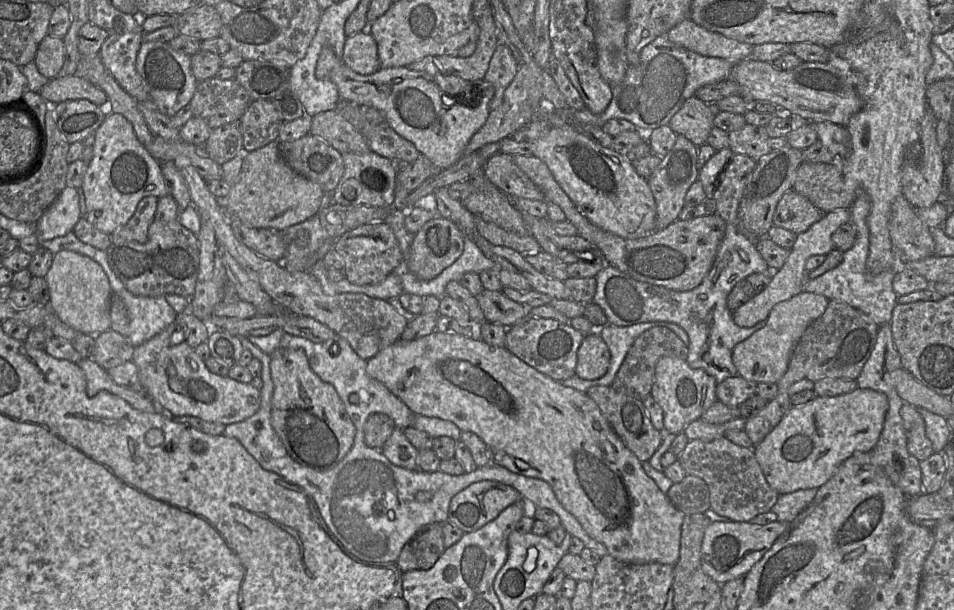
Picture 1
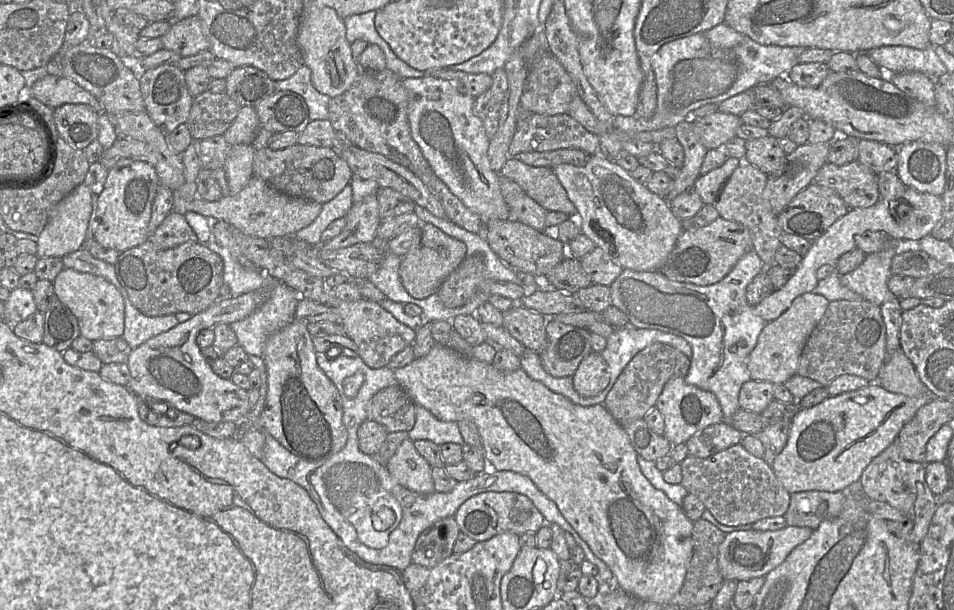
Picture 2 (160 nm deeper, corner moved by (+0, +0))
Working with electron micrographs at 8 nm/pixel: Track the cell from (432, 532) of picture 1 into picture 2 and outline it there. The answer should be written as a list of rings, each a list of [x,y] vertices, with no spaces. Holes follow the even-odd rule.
[[[446,517],[423,531],[415,544],[413,564],[433,567],[451,556],[460,528],[453,517]]]

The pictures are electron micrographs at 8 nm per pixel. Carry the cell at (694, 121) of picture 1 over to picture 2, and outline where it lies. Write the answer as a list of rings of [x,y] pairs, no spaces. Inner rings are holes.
[[[715,111],[693,121],[700,141],[708,149],[722,148],[728,141],[736,136],[737,128],[743,123],[740,116]]]

